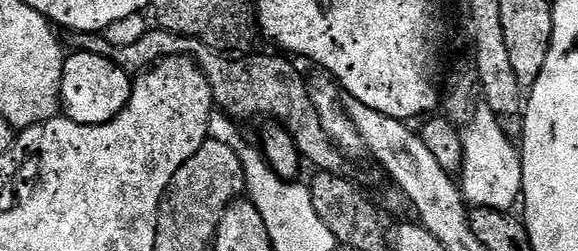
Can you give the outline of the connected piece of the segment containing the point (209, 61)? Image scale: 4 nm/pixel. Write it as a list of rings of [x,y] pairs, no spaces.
[[[149,28],[146,36],[141,36],[136,43],[129,44],[126,48],[114,48],[114,44],[107,42],[100,34],[73,33],[71,38],[71,49],[73,51],[85,50],[94,56],[102,56],[106,60],[118,64],[118,68],[122,68],[130,76],[139,76],[145,70],[151,70],[163,58],[193,58],[210,84],[212,100],[217,111],[227,114],[233,120],[241,120],[240,118],[273,118],[276,121],[273,123],[279,124],[292,137],[294,144],[300,150],[301,159],[307,165],[309,162],[310,165],[316,166],[314,168],[317,171],[336,172],[340,170],[338,169],[339,166],[346,162],[345,155],[332,143],[326,128],[322,126],[322,120],[318,116],[318,108],[314,108],[309,79],[306,80],[300,75],[300,70],[291,62],[291,60],[293,61],[291,57],[281,56],[279,53],[276,53],[276,55],[259,54],[259,52],[253,52],[247,56],[229,56],[211,50],[205,42],[199,42],[197,38],[182,36],[159,28]]]

